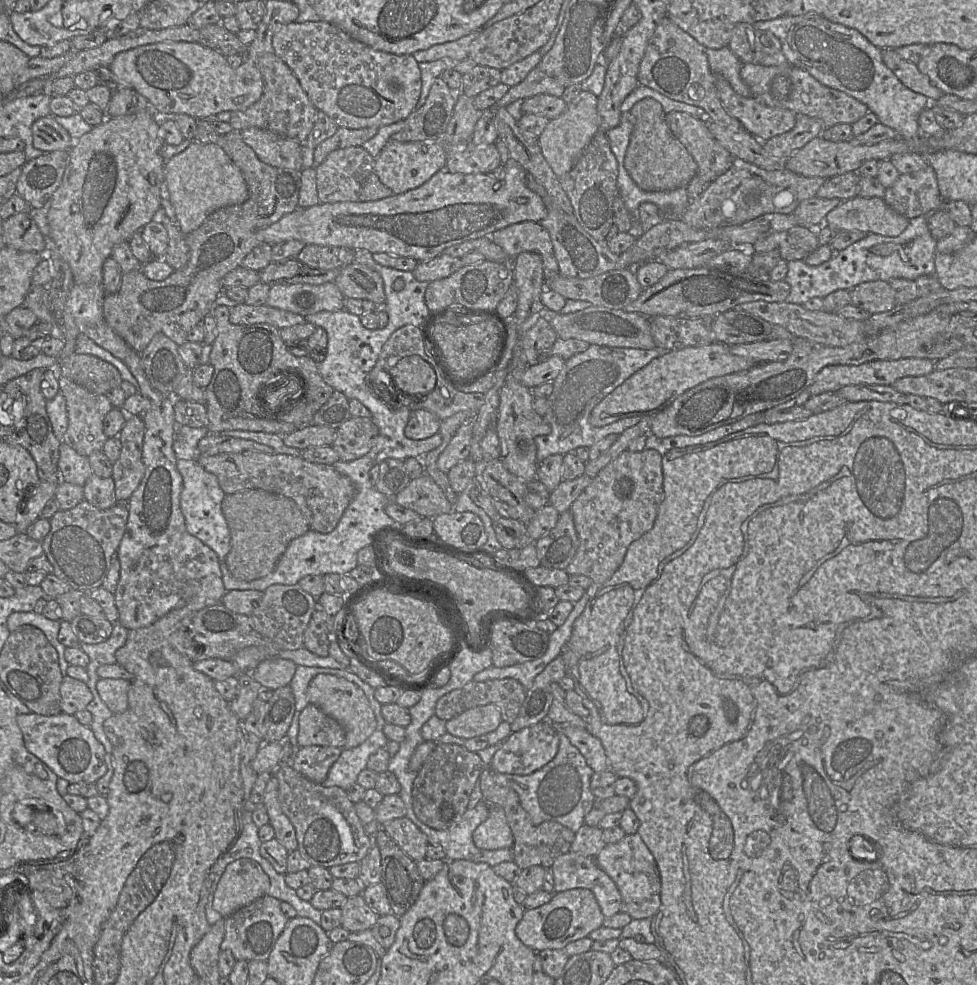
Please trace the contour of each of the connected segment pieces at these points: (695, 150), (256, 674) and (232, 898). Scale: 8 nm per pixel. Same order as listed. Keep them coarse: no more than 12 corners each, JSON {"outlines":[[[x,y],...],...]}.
{"outlines":[[[672,112],[666,121],[712,183],[734,157],[704,120]],[[267,658],[252,677],[263,688],[290,684],[296,666],[289,659]],[[253,859],[228,865],[212,906],[223,918],[267,895]]]}

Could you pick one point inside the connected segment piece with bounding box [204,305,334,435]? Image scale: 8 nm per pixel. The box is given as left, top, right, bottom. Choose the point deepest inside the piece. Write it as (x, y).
(245, 357)

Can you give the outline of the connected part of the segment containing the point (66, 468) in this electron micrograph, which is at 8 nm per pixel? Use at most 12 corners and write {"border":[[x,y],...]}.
{"border":[[63,441],[58,467],[62,481],[82,487],[93,474],[88,457]]}

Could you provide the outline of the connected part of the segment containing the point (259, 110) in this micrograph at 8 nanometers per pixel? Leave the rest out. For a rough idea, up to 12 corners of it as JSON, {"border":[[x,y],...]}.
{"border":[[273,52],[260,56],[262,96],[230,125],[303,145],[318,110]]}

